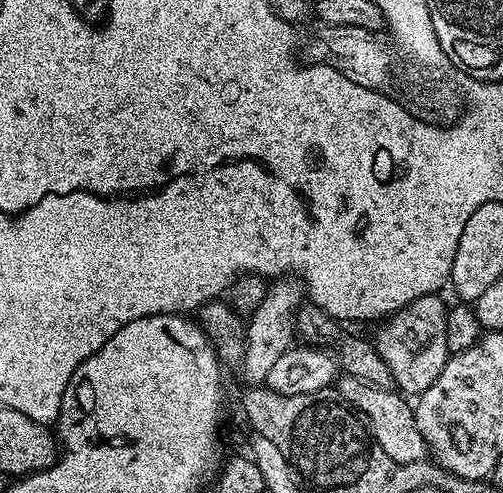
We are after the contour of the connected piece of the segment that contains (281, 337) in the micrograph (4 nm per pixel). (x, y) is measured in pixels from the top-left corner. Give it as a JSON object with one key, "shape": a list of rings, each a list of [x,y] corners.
{"shape":[[[281,275],[274,281],[277,282],[266,288],[259,307],[251,314],[251,320],[245,326],[244,363],[239,375],[242,375],[247,381],[245,383],[251,387],[264,384],[267,372],[271,371],[279,356],[294,344],[297,312],[307,297],[304,284],[296,275]]]}

